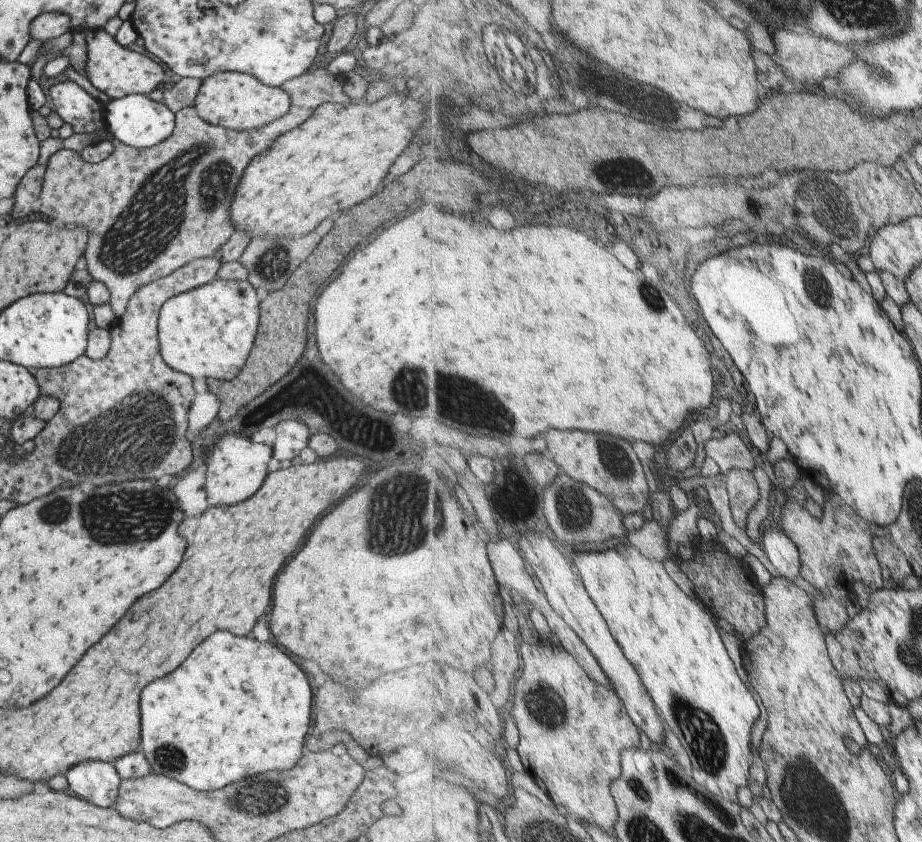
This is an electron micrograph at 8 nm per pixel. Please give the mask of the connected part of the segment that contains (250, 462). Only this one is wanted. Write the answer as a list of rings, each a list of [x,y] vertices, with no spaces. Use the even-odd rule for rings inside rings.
[[[249,434],[223,436],[215,444],[207,462],[203,466],[204,483],[203,490],[209,506],[227,506],[237,504],[245,498],[249,498],[264,481],[267,475],[266,466],[272,456],[272,450],[263,444],[251,444]]]

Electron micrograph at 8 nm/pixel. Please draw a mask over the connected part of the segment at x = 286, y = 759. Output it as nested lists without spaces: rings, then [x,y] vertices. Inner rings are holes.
[[[215,632],[211,636],[207,636],[207,640],[203,640],[199,646],[195,646],[191,650],[191,654],[167,676],[147,684],[147,688],[143,688],[141,696],[139,696],[139,714],[141,714],[141,734],[139,735],[139,752],[142,753],[147,761],[150,772],[156,775],[165,775],[171,780],[176,780],[190,789],[196,791],[217,790],[223,788],[231,782],[243,780],[247,776],[259,774],[259,772],[269,772],[269,770],[289,770],[297,764],[297,760],[301,758],[301,748],[303,748],[303,738],[311,720],[311,690],[307,686],[305,676],[301,674],[301,670],[295,666],[293,660],[289,660],[289,656],[285,656],[285,652],[269,642],[261,644],[257,640],[249,640],[249,638],[235,638],[229,632]]]

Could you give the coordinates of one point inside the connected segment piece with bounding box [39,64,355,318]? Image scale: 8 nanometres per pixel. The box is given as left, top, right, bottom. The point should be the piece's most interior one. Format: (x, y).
(139, 228)

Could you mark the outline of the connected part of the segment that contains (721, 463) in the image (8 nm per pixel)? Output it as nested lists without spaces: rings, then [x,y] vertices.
[[[737,432],[724,435],[722,439],[710,439],[704,444],[704,453],[713,460],[727,476],[730,470],[753,470],[760,461],[753,460],[750,444],[746,436]]]

